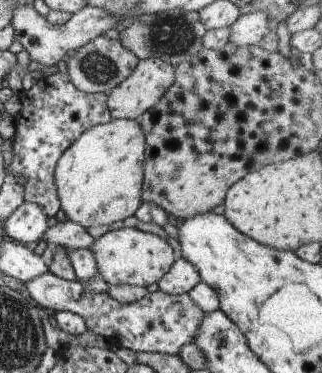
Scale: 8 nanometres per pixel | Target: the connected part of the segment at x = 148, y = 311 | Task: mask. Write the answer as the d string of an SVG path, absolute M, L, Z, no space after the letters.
M51 271L40 274L26 282L27 290L35 304L45 313L71 311L85 319L86 327L100 334L113 347L129 348L138 352L154 352L162 355L177 355L180 348L193 343L204 313L192 301L188 293L168 295L161 289L147 293L134 303L120 303L107 293L93 293L85 289L79 280L68 281L55 276Z

